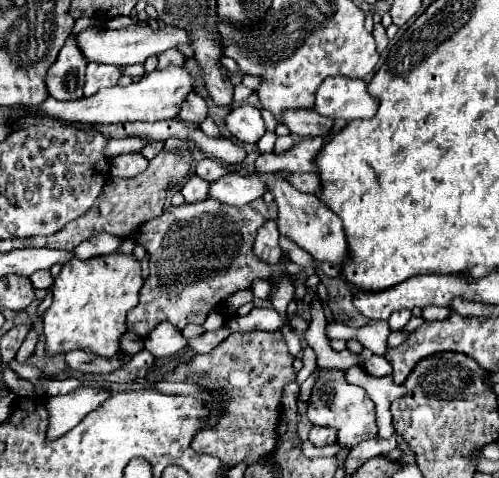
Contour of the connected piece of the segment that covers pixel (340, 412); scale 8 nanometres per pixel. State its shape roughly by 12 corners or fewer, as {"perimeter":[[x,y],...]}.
{"perimeter":[[320,369],[306,415],[354,447],[374,439],[374,403],[340,369]]}

